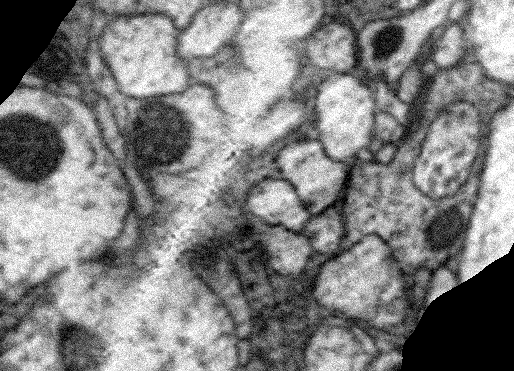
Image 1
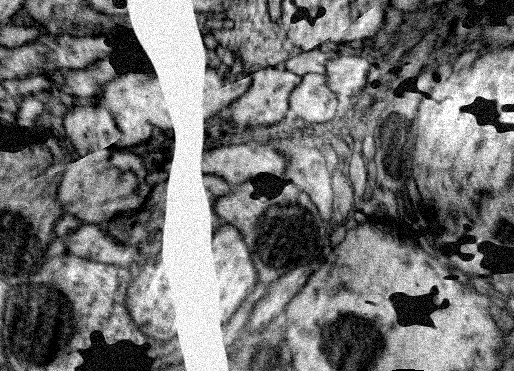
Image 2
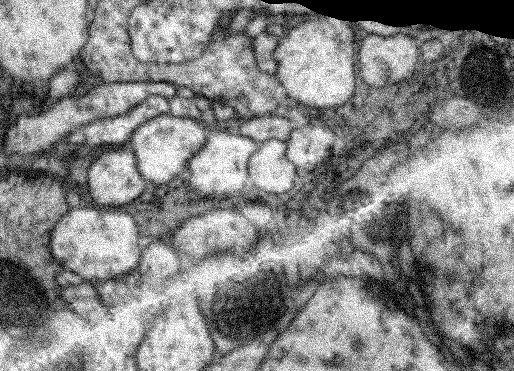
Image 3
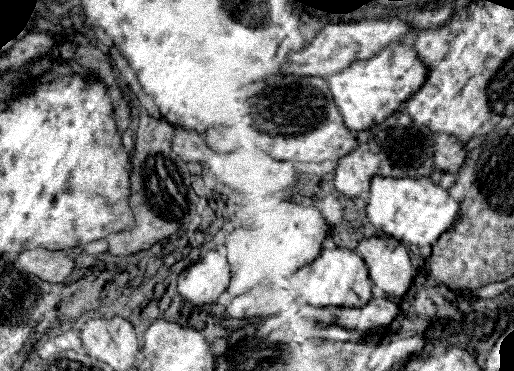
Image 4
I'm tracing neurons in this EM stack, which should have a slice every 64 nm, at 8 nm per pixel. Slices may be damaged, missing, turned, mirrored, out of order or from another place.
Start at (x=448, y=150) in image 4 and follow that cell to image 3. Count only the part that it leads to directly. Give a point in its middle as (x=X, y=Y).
(x=84, y=301)

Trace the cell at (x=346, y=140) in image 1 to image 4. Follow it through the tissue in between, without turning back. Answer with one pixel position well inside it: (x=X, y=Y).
(x=339, y=277)

